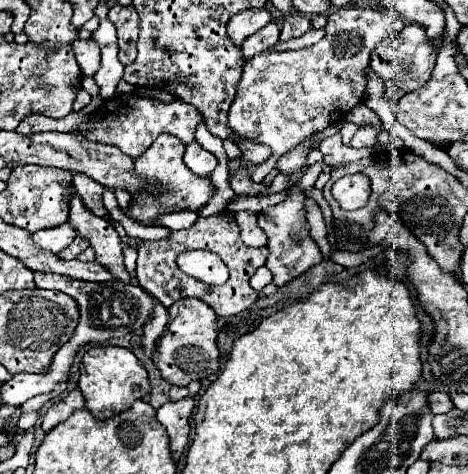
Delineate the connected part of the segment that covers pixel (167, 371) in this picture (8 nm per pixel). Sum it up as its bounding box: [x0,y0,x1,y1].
[152,298,220,386]

